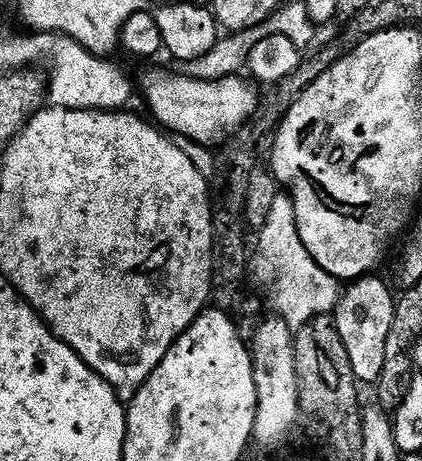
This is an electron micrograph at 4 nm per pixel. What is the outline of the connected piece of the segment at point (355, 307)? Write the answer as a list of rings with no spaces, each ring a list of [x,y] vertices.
[[[377,276],[357,278],[352,286],[340,295],[334,311],[338,336],[342,336],[342,344],[346,344],[346,352],[350,356],[350,364],[354,368],[357,383],[379,383],[382,376],[382,364],[386,364],[386,340],[390,340],[390,328],[394,324],[394,312],[397,299],[392,298],[392,290]]]

